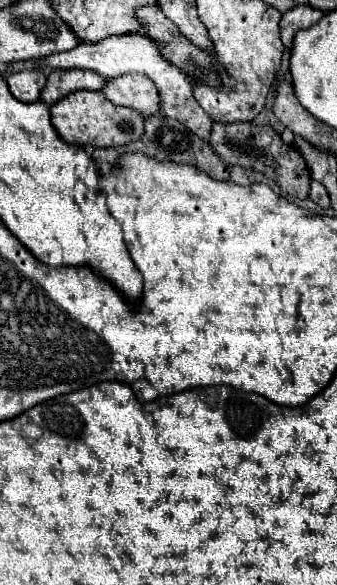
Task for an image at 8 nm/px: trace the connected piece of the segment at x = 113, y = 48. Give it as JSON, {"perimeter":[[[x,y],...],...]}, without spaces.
{"perimeter":[[[114,35],[114,37],[106,37],[98,43],[80,43],[78,47],[64,51],[64,53],[54,53],[50,57],[40,59],[40,67],[44,69],[90,69],[90,71],[98,71],[108,79],[114,79],[118,75],[124,73],[142,73],[146,77],[150,77],[160,93],[160,113],[164,117],[176,119],[182,125],[186,125],[192,133],[196,133],[200,139],[208,141],[210,137],[210,127],[214,123],[214,119],[198,105],[198,101],[194,101],[192,95],[192,87],[194,87],[194,79],[186,77],[186,73],[182,73],[180,69],[174,69],[174,65],[166,63],[166,59],[162,55],[156,53],[156,45],[154,41],[150,41],[150,37],[146,35]]]}

